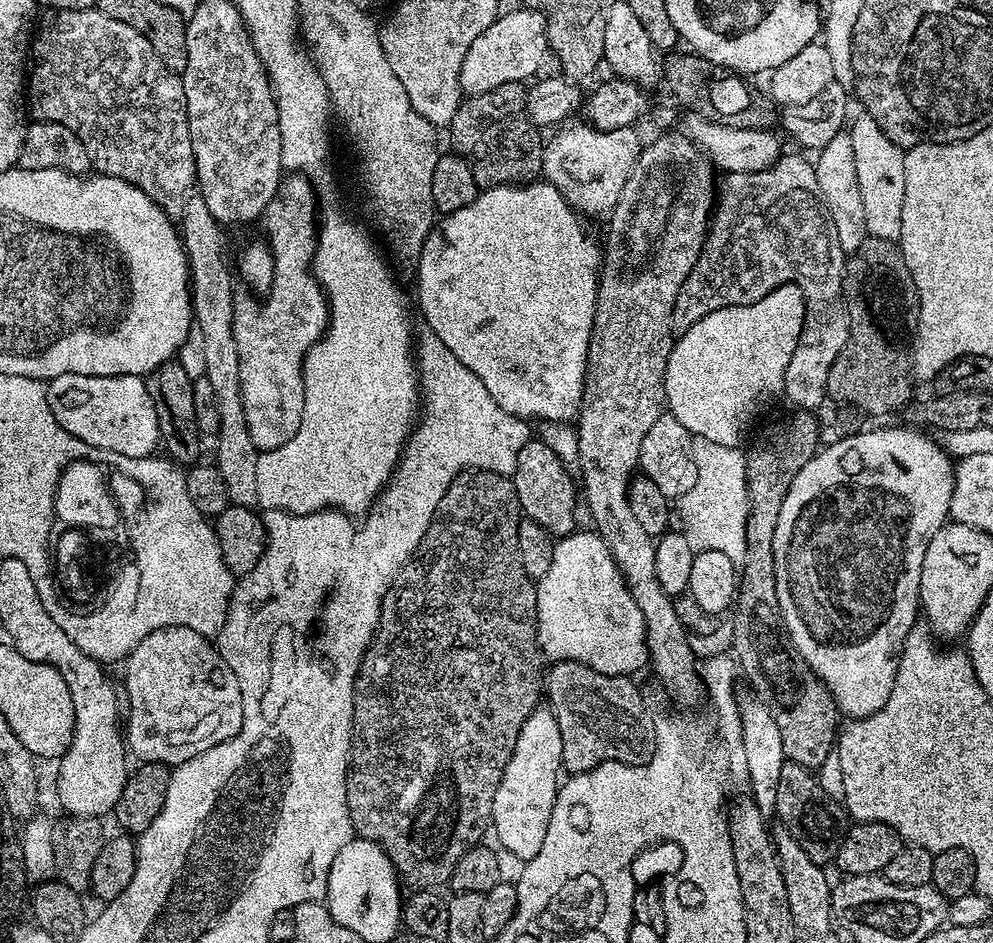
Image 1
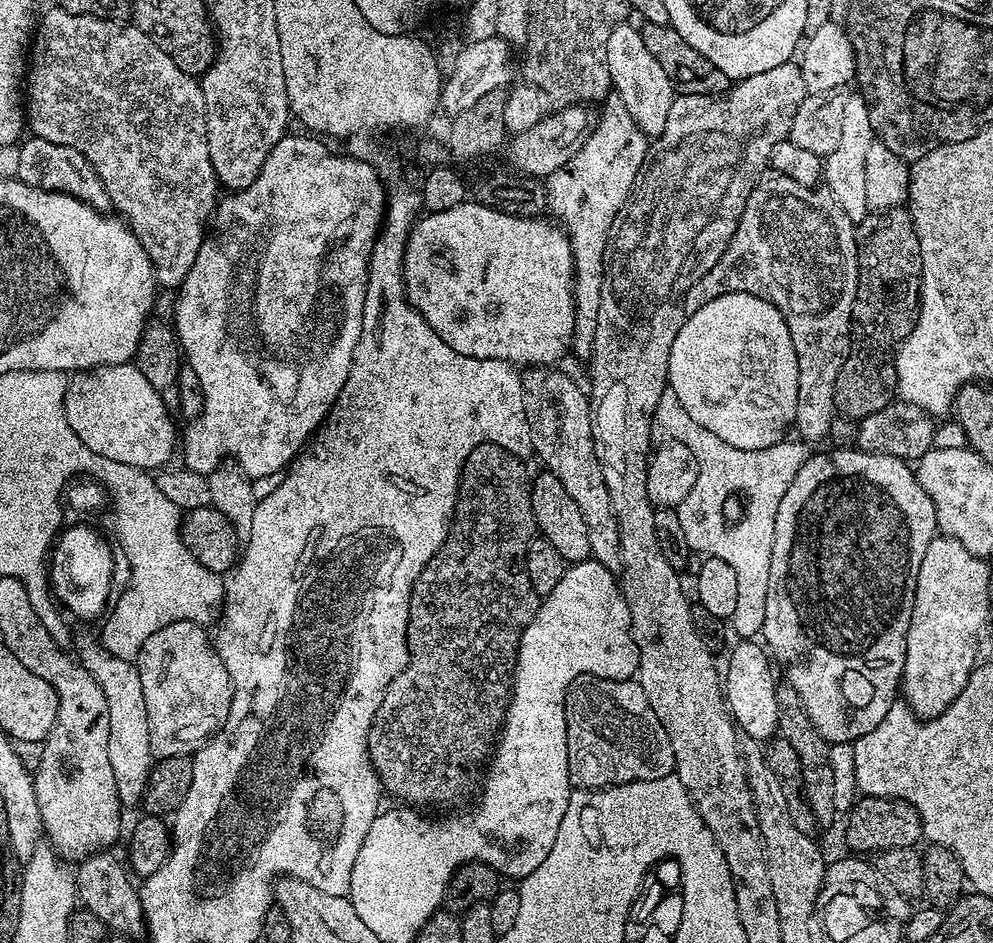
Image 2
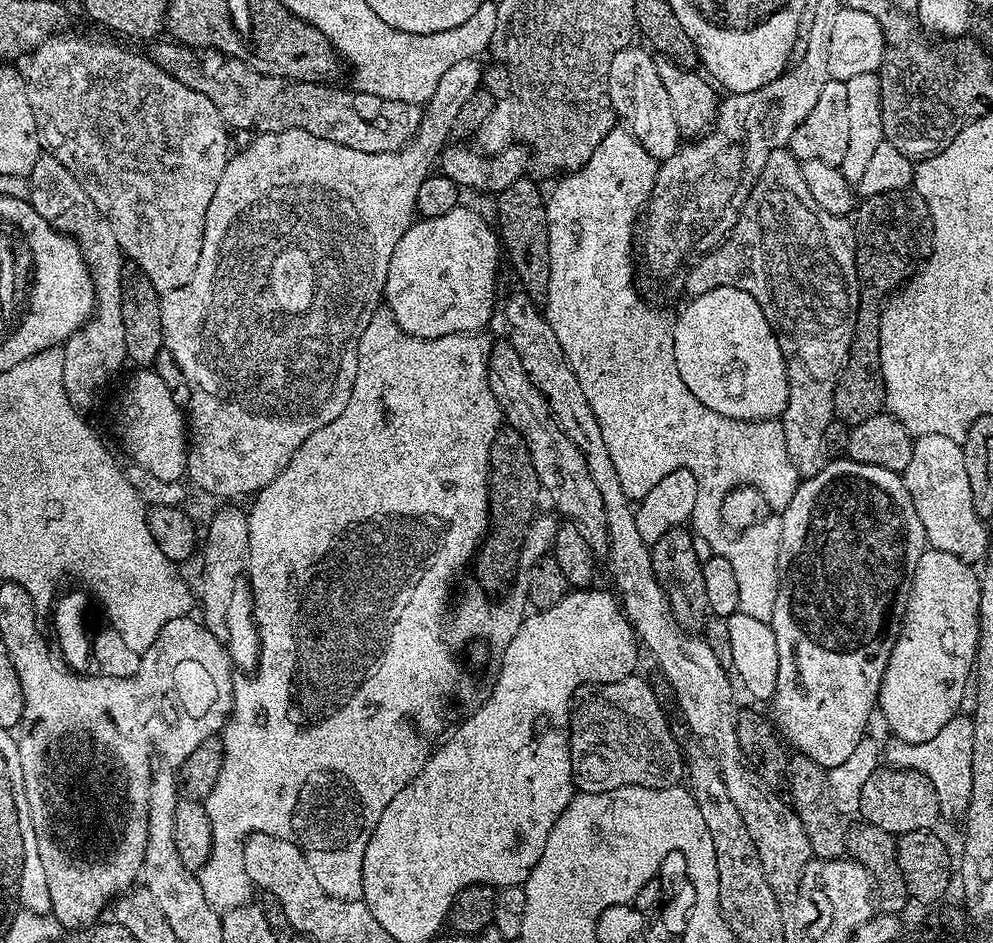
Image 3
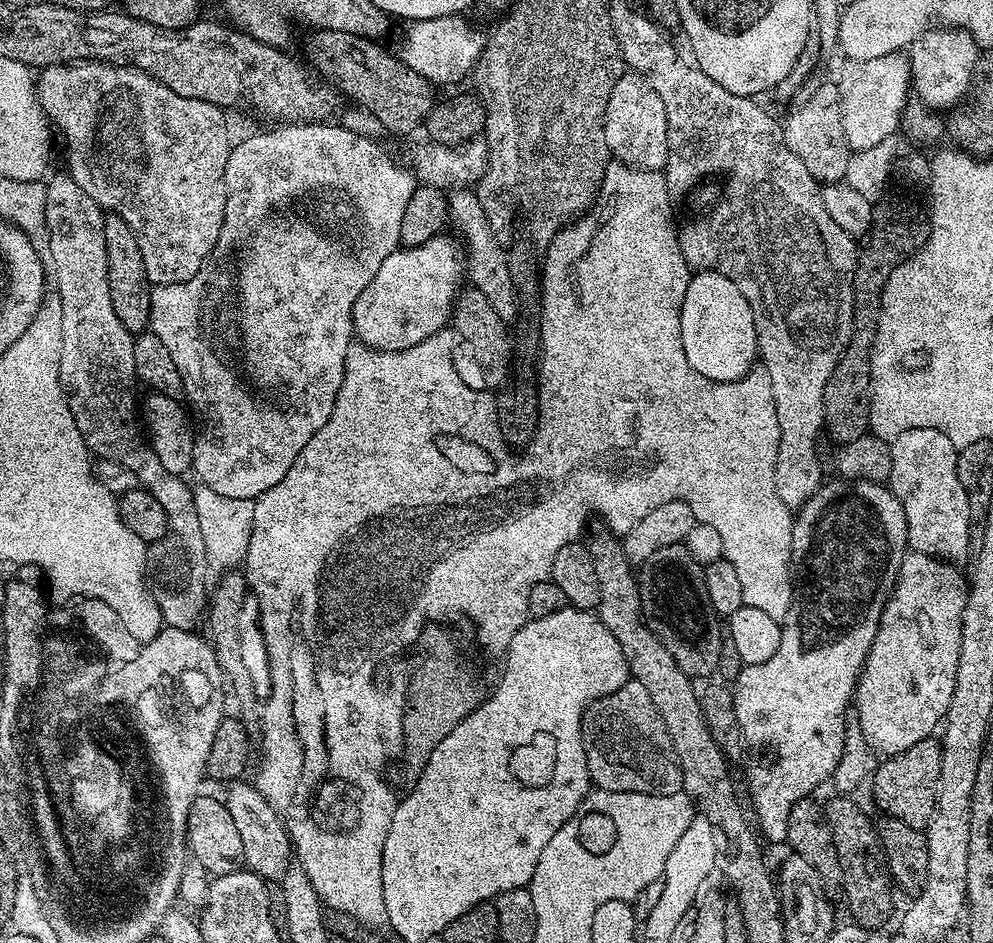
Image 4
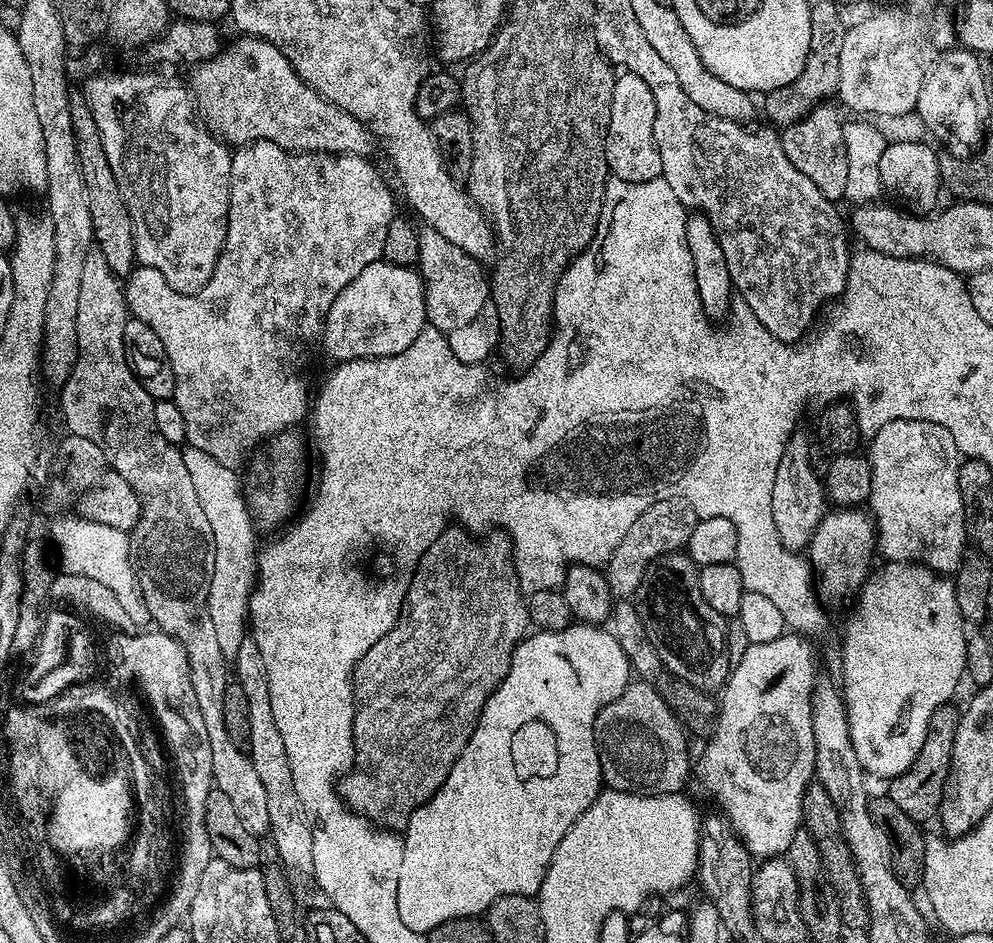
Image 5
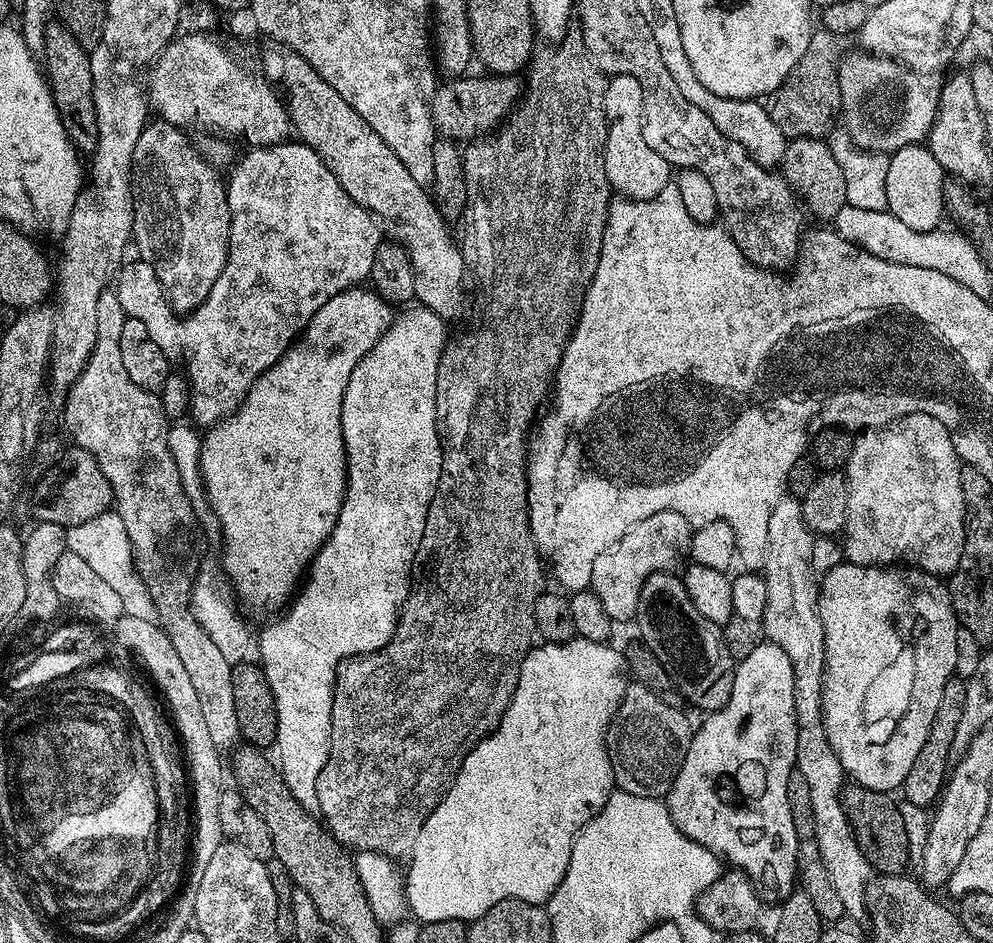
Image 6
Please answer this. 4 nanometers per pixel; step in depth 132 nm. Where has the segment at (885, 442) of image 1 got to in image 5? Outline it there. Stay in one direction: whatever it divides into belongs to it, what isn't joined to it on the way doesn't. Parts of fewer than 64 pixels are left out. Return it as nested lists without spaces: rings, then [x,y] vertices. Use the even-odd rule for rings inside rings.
[[[836,508],[825,511],[806,549],[806,559],[815,579],[832,596],[859,593],[873,571],[872,555],[878,552],[876,521],[860,508]],[[785,634],[774,638],[774,642],[762,644],[750,644],[743,655],[742,660],[729,671],[728,680],[725,682],[722,695],[718,700],[718,715],[716,717],[716,729],[713,730],[704,753],[700,756],[700,765],[695,765],[694,772],[700,775],[700,784],[712,795],[712,800],[717,804],[719,811],[732,825],[740,841],[746,845],[748,851],[756,858],[780,858],[785,855],[790,846],[790,838],[801,831],[804,815],[802,814],[802,798],[808,785],[813,783],[816,774],[814,762],[814,718],[812,717],[812,690],[818,683],[816,676],[816,656],[812,653],[811,639],[800,634]]]

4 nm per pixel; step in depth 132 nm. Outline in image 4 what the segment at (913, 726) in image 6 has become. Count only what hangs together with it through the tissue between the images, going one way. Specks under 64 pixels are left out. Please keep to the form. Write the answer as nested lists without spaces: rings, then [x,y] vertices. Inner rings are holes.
[[[911,550],[905,551],[904,561],[900,567],[900,573],[896,579],[894,590],[890,598],[884,604],[882,618],[878,622],[878,634],[874,634],[874,642],[870,646],[870,654],[866,658],[864,668],[860,672],[860,680],[856,684],[854,693],[854,709],[861,722],[861,730],[865,738],[869,740],[877,753],[885,757],[895,756],[902,750],[910,750],[914,742],[922,742],[933,735],[932,732],[941,727],[946,710],[950,706],[950,698],[954,698],[954,682],[958,674],[958,654],[960,653],[960,643],[962,642],[962,610],[966,610],[968,601],[969,581],[960,573],[961,569],[955,564],[949,564],[947,560],[939,560],[936,556],[927,556],[921,552]]]

